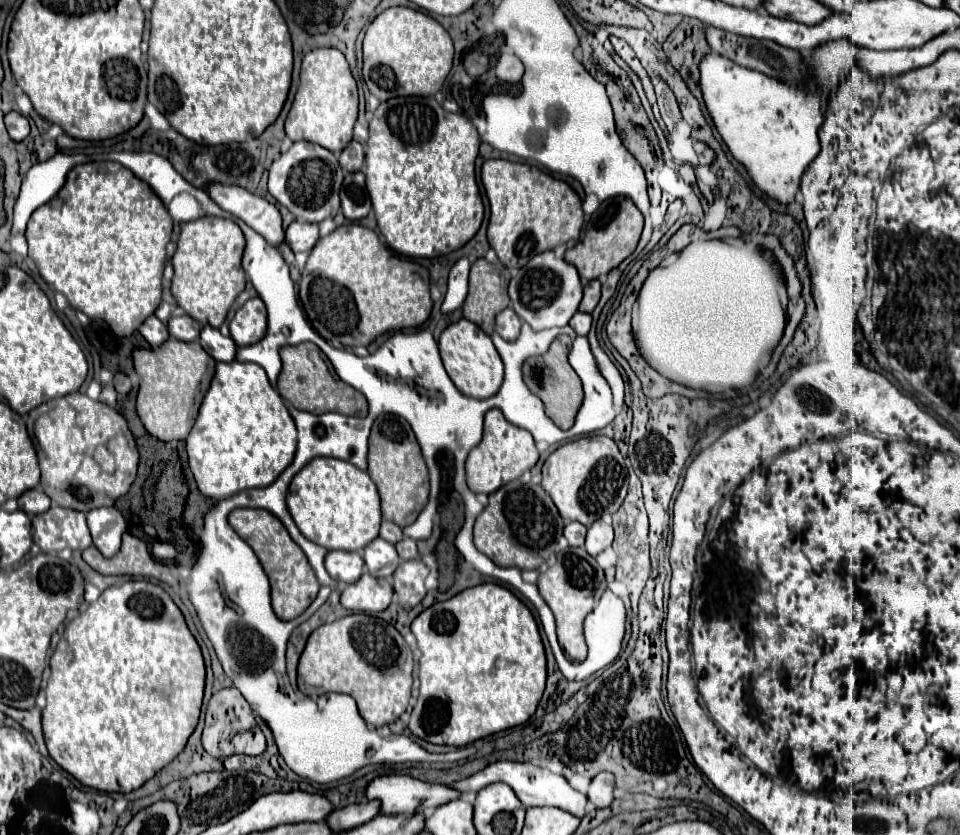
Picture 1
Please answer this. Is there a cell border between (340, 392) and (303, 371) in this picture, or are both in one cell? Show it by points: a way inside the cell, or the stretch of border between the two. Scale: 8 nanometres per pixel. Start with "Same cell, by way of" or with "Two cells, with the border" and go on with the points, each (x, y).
Same cell, by way of (321, 381)

